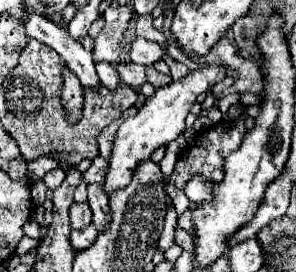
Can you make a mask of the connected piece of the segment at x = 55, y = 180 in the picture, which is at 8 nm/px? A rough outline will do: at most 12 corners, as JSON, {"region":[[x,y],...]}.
{"region":[[56,168],[44,176],[50,190],[62,184],[64,170]]}

